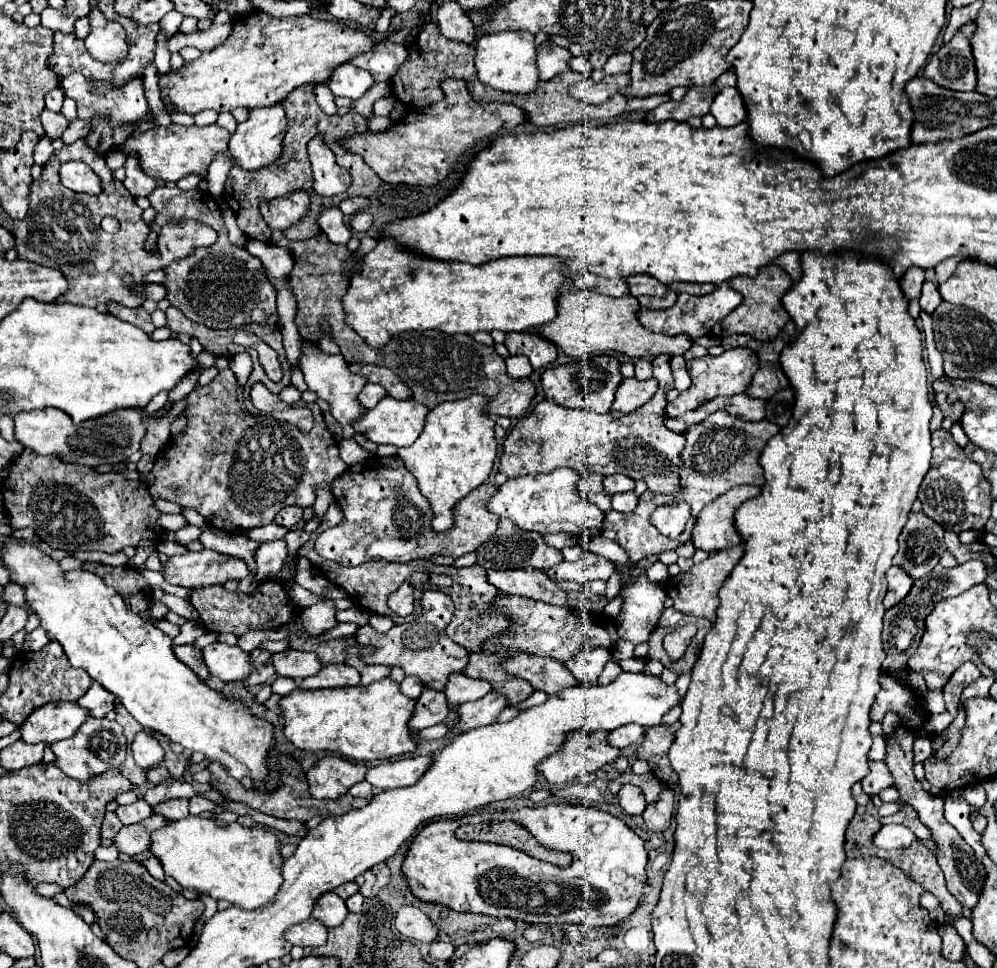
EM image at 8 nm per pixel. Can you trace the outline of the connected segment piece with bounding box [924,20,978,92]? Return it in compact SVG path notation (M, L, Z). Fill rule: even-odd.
M976 22L964 24L948 44L942 44L938 54L930 58L924 68L924 76L950 90L974 90L976 88L976 64L972 54L972 36Z

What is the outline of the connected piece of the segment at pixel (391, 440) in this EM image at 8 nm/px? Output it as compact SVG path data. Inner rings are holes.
M382 398L378 406L368 410L354 426L356 432L364 434L368 440L376 444L392 444L392 446L410 446L424 426L424 418L428 408L420 402L412 400L396 400Z

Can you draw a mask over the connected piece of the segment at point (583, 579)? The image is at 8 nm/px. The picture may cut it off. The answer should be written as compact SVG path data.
M586 550L576 562L560 562L552 566L548 570L548 576L556 580L572 580L578 584L586 584L592 580L608 580L614 570L616 566L610 560Z

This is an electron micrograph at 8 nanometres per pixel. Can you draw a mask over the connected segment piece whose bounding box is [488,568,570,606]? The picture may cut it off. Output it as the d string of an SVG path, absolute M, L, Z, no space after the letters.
M518 568L518 570L488 570L488 582L494 584L502 594L526 596L542 600L548 604L570 606L568 594L554 586L546 572L536 568Z

